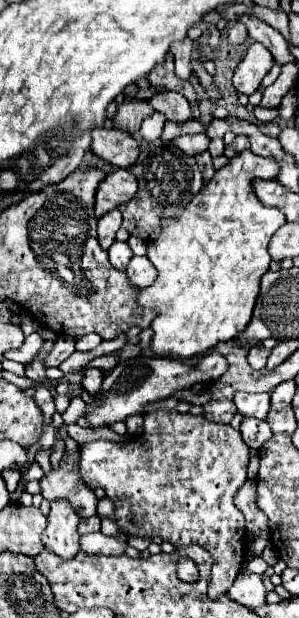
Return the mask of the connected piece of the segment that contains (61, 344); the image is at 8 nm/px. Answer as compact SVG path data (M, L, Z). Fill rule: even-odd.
M61 337L61 339L57 339L55 349L47 355L45 365L47 365L47 367L57 367L57 365L59 365L61 361L65 361L73 351L75 351L75 339Z

